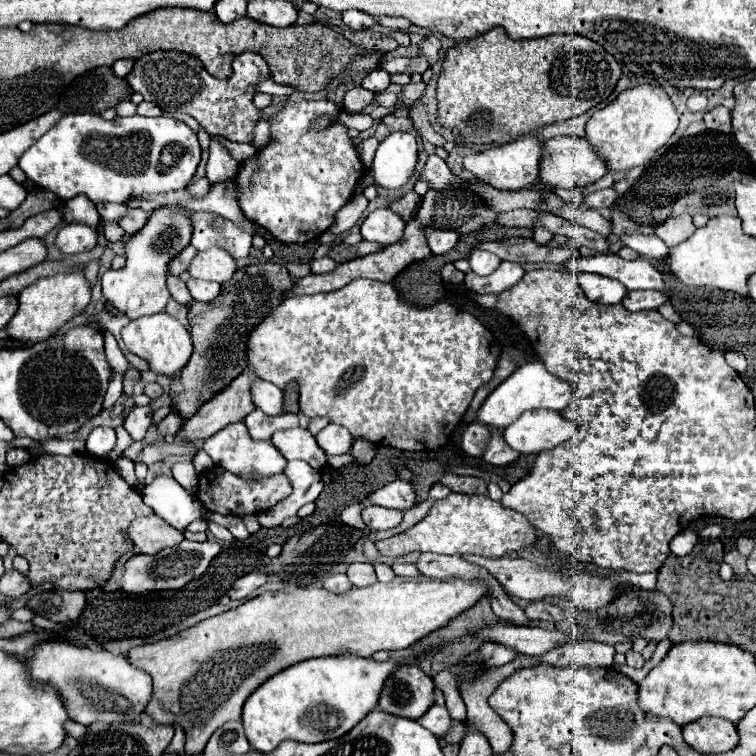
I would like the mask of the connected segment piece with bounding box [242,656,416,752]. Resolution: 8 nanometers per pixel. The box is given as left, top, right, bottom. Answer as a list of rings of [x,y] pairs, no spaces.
[[[358,656],[312,658],[286,668],[266,680],[244,704],[242,722],[250,746],[258,752],[272,752],[284,740],[324,742],[350,732],[370,710],[376,708],[384,680],[400,666],[416,660],[374,662]]]

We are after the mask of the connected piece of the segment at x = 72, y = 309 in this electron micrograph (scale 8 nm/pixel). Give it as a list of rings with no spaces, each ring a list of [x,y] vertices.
[[[72,268],[70,272],[40,278],[18,294],[20,306],[18,306],[18,312],[14,314],[14,318],[8,322],[6,330],[14,340],[42,342],[42,340],[50,338],[68,320],[72,320],[74,316],[84,312],[84,308],[90,304],[90,292],[92,290],[90,290],[90,284],[88,284],[82,268]]]

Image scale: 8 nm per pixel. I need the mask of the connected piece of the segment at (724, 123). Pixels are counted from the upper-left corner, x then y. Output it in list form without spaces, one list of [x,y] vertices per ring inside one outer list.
[[[718,106],[714,110],[708,110],[704,114],[704,122],[710,130],[716,130],[716,132],[724,132],[728,134],[732,130],[730,126],[730,110],[724,108],[724,106]]]

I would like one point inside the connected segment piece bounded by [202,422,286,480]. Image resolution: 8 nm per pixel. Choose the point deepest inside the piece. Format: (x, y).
(232, 448)

